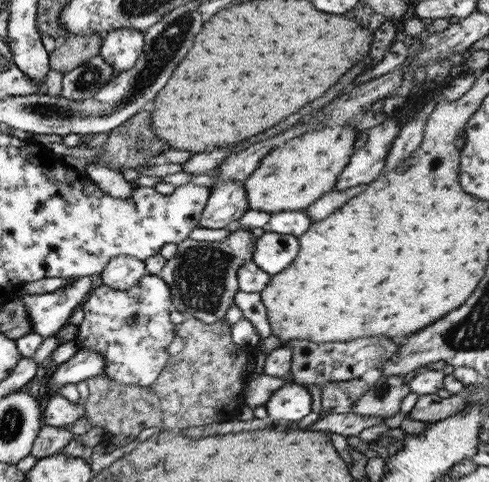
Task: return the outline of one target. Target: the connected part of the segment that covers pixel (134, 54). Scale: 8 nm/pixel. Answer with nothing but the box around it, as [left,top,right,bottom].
[100,28,145,72]

